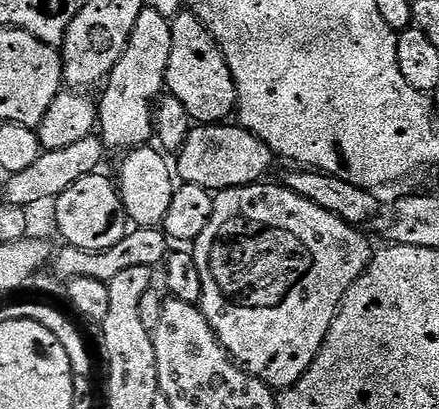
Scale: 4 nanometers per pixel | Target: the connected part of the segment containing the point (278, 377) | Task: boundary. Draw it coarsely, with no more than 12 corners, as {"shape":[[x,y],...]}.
{"shape":[[279,183],[213,198],[199,308],[284,391],[375,249]]}

